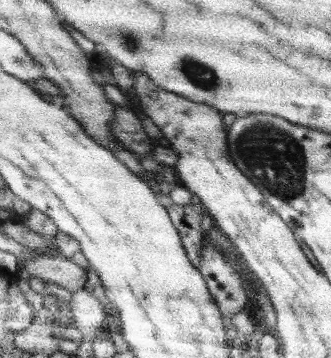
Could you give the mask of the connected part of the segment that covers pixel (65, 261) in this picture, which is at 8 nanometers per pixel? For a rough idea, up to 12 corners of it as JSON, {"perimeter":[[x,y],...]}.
{"perimeter":[[67,256],[22,262],[30,277],[79,291],[86,269]]}

